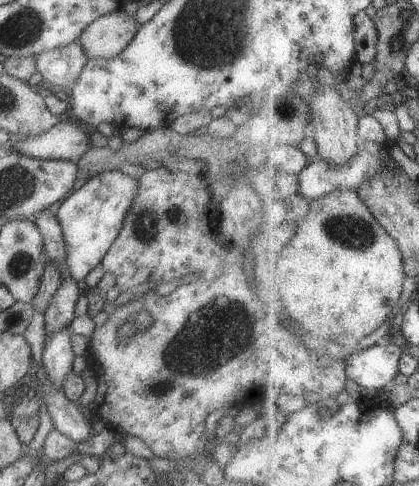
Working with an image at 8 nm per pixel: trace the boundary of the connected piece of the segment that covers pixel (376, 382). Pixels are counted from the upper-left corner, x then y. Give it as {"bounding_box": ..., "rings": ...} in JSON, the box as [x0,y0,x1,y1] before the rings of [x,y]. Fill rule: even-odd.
{"bounding_box":[346,341,403,392],"rings":[[[384,341],[366,350],[355,350],[346,359],[348,376],[368,392],[389,388],[399,375],[403,348]]]}

